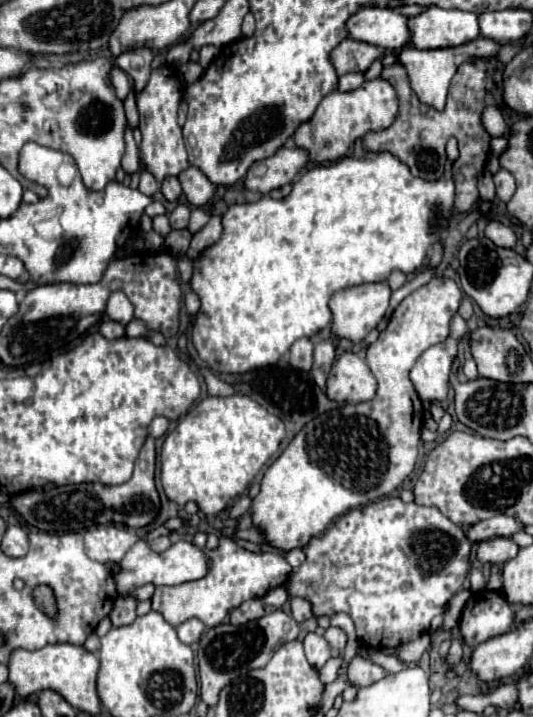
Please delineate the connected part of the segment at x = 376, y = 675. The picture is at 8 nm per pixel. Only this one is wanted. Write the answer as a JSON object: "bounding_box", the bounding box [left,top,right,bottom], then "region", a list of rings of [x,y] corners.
{"bounding_box":[349,655,387,687],"region":[[[357,655],[355,661],[353,661],[351,667],[349,667],[349,679],[351,679],[351,683],[355,683],[355,685],[359,685],[359,687],[371,685],[371,683],[379,681],[379,679],[385,677],[385,675],[387,675],[387,673],[385,673],[379,665],[367,661],[367,659],[361,657],[361,655]]]}

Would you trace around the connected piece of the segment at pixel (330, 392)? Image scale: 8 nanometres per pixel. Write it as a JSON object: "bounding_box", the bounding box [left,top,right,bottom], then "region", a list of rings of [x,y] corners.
{"bounding_box":[327,353,377,403],"region":[[[343,353],[335,359],[327,377],[327,397],[337,403],[359,403],[375,397],[377,381],[367,363],[355,353]]]}

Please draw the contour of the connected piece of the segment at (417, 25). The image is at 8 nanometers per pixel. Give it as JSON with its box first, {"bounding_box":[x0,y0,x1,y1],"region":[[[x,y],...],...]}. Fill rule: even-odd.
{"bounding_box":[413,5,479,49],"region":[[[431,5],[425,13],[413,17],[413,45],[417,49],[459,47],[479,37],[477,13],[459,9],[441,9]]]}

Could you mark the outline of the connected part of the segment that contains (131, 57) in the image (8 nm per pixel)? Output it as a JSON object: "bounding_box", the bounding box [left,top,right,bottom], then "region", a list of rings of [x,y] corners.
{"bounding_box":[115,49,153,93],"region":[[[135,49],[129,53],[123,53],[115,57],[115,65],[121,67],[133,81],[133,93],[141,93],[141,89],[149,81],[151,73],[151,61],[153,61],[153,51],[151,49]]]}

